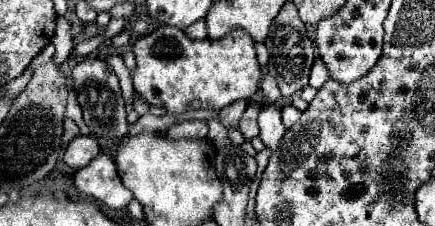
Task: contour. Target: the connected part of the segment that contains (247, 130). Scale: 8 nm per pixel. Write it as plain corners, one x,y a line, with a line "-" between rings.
249,104
247,110
245,110
243,116
241,116
239,130
243,132
243,136
245,136
247,140
251,140
251,138
255,138
255,136
259,134
259,126
257,126
257,114
259,114
259,110
261,110
259,106

